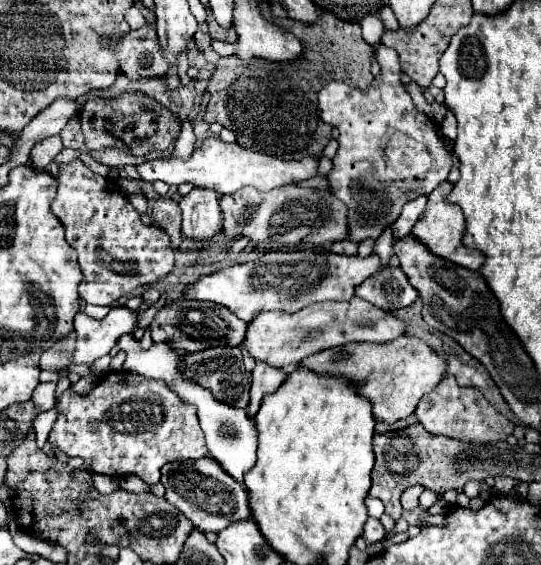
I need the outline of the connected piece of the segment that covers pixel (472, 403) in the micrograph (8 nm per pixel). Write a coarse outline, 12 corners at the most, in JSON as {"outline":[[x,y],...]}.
{"outline":[[446,376],[416,406],[434,434],[498,442],[514,424]]}

